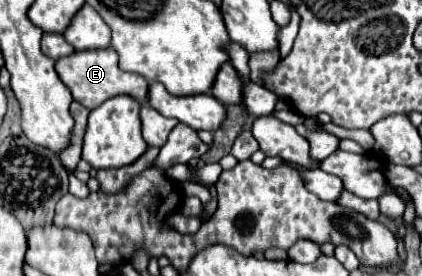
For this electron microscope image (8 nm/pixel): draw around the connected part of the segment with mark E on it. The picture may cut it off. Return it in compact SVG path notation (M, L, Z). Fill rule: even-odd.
M113 48L87 50L87 52L73 52L71 56L65 56L63 60L57 60L55 68L57 68L57 74L61 76L63 84L71 90L73 98L89 110L97 108L105 100L109 100L113 96L121 96L121 94L135 98L139 104L145 104L149 82L143 76L135 76L135 74L119 70L117 60L119 60L119 56Z

